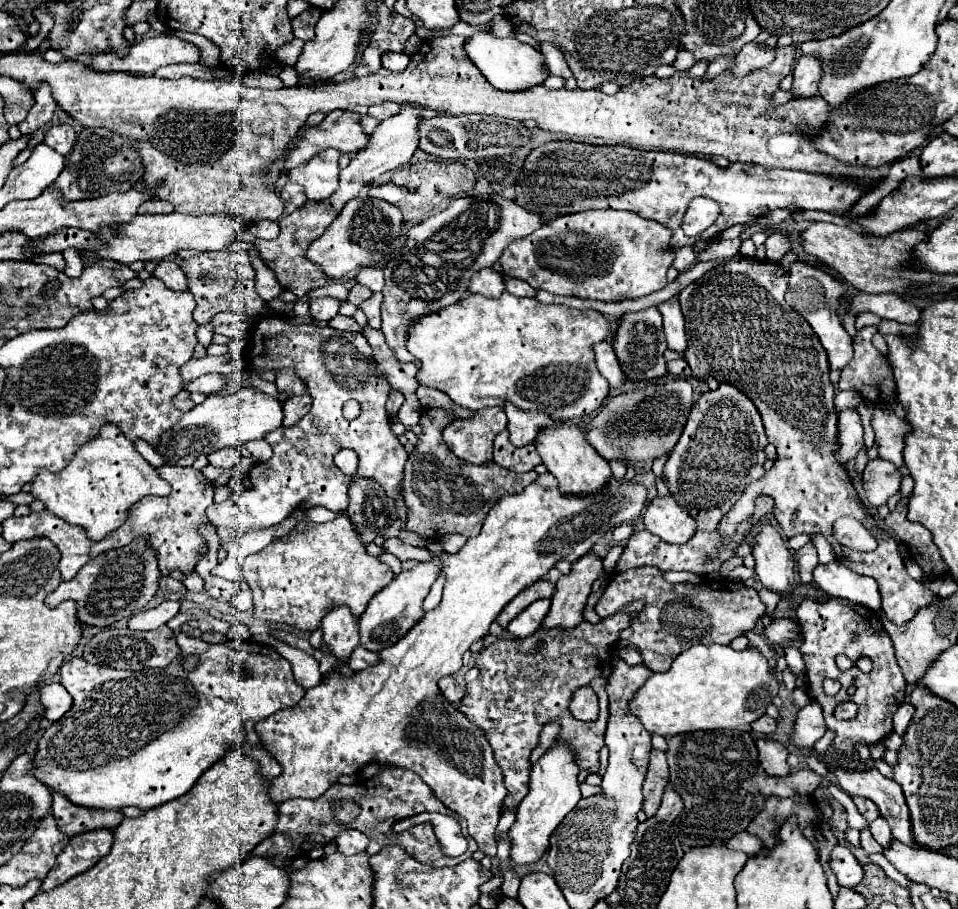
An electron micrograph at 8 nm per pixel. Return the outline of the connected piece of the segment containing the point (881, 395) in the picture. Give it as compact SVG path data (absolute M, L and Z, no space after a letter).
M865 326L863 330L857 332L855 340L853 340L853 348L855 348L855 356L853 360L841 370L841 380L839 380L839 390L855 390L859 392L865 400L881 400L881 402L889 402L891 398L895 398L895 382L889 370L889 364L885 360L885 356L873 346L871 338L877 332L875 326Z

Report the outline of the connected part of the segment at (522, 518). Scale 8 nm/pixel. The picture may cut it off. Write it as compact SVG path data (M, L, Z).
M549 472L539 474L537 480L521 494L503 496L487 514L481 532L475 538L469 538L459 554L439 554L445 574L443 600L435 610L425 612L423 618L415 622L397 644L381 650L381 660L377 664L355 672L353 676L343 676L331 668L323 682L315 688L309 688L297 706L275 712L255 726L259 738L267 740L267 750L283 768L283 772L269 782L269 798L275 804L291 798L319 798L339 780L339 776L357 774L365 768L365 764L393 764L397 768L415 772L449 810L467 820L469 834L479 844L479 850L487 856L495 856L497 844L493 834L503 814L503 800L507 796L503 772L495 760L495 754L491 752L491 744L487 744L487 736L483 736L483 730L475 728L475 724L471 724L471 720L467 720L467 716L463 716L439 692L437 682L441 676L453 674L461 668L461 656L473 642L489 634L491 622L507 602L511 602L523 588L541 580L559 560L579 560L591 552L593 544L605 532L611 532L623 522L639 518L645 500L645 486L615 478L611 478L607 488L599 494L585 498L561 496L557 480Z

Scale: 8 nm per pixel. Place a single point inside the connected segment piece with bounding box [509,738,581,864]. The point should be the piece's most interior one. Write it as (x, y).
(554, 791)

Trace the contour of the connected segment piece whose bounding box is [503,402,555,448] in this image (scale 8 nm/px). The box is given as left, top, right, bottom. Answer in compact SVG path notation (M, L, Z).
M505 402L503 410L509 420L507 430L511 434L511 444L517 448L531 444L535 440L535 436L539 434L539 430L555 424L555 420L551 420L551 416L547 416L543 412L533 412L533 410L519 410L511 402Z

